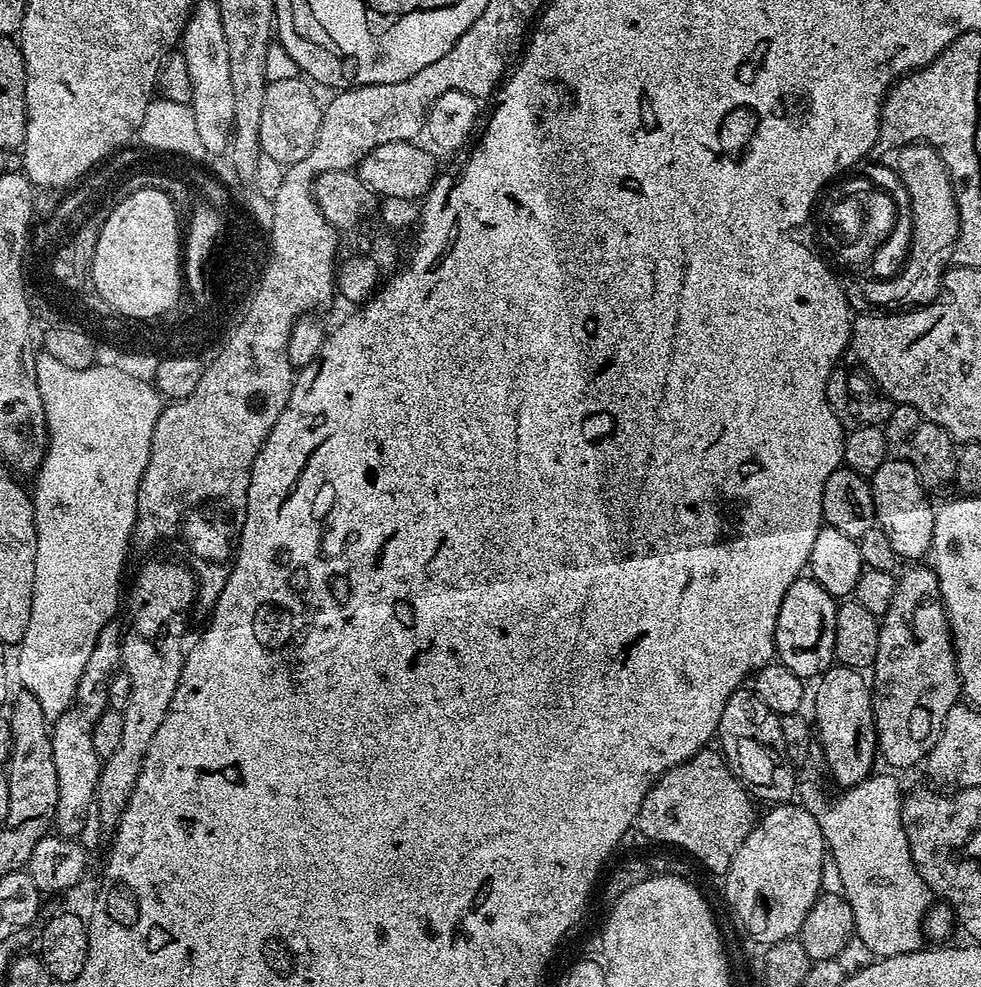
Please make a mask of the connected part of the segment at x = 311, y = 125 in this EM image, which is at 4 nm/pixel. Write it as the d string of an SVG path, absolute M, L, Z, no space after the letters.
M299 75L285 78L281 81L267 81L265 86L262 103L262 120L259 123L258 131L260 135L260 151L285 166L306 158L306 154L310 154L310 150L318 138L322 104L321 101L316 101L316 96L312 93L311 87L313 88L313 85Z

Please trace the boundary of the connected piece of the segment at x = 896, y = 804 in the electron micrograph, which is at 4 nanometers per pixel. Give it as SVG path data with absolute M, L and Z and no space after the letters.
M873 774L865 776L862 782L858 782L853 788L843 789L842 794L836 801L831 804L830 801L824 800L824 796L820 793L820 788L816 784L801 783L798 788L799 803L804 805L806 810L810 810L810 814L814 814L814 818L818 822L818 826L824 835L824 843L831 858L838 864L839 873L842 874L842 881L845 887L843 897L847 900L848 905L854 910L854 926L856 927L855 935L863 943L866 944L873 952L876 958L883 958L886 956L897 956L898 954L910 954L911 952L919 952L925 947L926 937L924 934L924 915L930 903L930 893L926 882L922 878L922 874L918 874L918 870L912 861L910 854L910 846L906 838L906 830L902 826L902 818L900 817L900 805L902 803L902 791L900 792L900 784L892 776L879 776Z

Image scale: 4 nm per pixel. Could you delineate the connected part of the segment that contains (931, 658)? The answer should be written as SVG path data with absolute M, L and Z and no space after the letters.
M912 566L904 577L895 581L889 608L880 620L878 654L874 671L870 676L872 689L872 713L876 723L876 747L882 760L896 768L912 768L927 757L928 751L938 742L946 714L950 706L962 696L960 672L956 669L956 649L952 646L952 634L948 627L948 615L940 601L938 578L931 567Z

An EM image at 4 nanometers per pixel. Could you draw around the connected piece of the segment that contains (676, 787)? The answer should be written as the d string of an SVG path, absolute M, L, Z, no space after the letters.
M712 750L696 752L686 762L674 766L669 772L662 773L646 794L640 807L640 814L636 818L635 827L640 828L650 841L685 848L698 863L705 864L712 872L723 874L728 871L730 862L738 846L742 846L746 834L750 834L752 825L758 819L758 812L752 809L753 797L728 767L723 755L716 750L708 751Z

